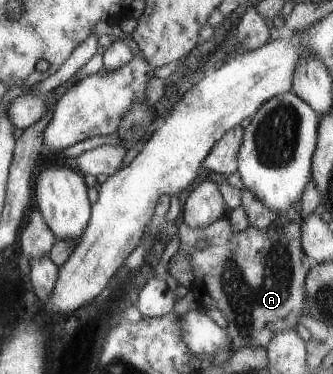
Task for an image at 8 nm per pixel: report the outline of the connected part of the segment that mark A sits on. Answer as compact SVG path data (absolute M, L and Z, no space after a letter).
M226 215L205 225L203 229L187 229L185 239L205 240L208 245L191 253L192 285L205 288L205 293L217 303L227 319L227 334L233 345L262 347L281 331L297 327L305 301L305 277L313 263L303 252L300 243L300 227L296 220L283 227L272 225L263 229L245 229L231 233Z

